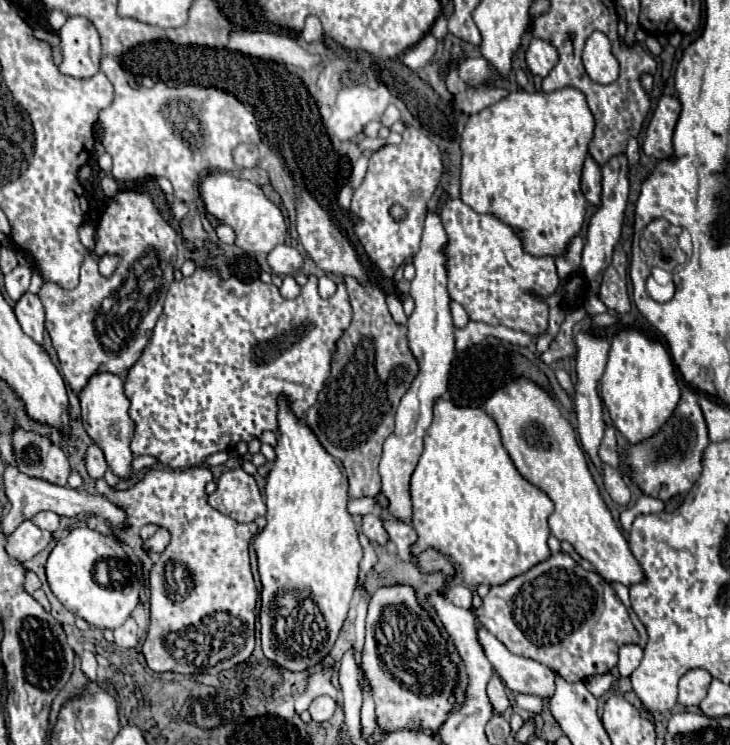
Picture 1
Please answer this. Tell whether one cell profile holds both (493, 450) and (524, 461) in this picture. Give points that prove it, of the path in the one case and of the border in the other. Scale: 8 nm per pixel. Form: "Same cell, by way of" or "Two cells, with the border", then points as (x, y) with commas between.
Two cells, with the border (487, 412), (497, 422), (503, 446), (509, 453), (509, 456), (511, 456), (511, 460), (513, 460), (513, 464), (515, 464), (519, 474), (547, 494)

